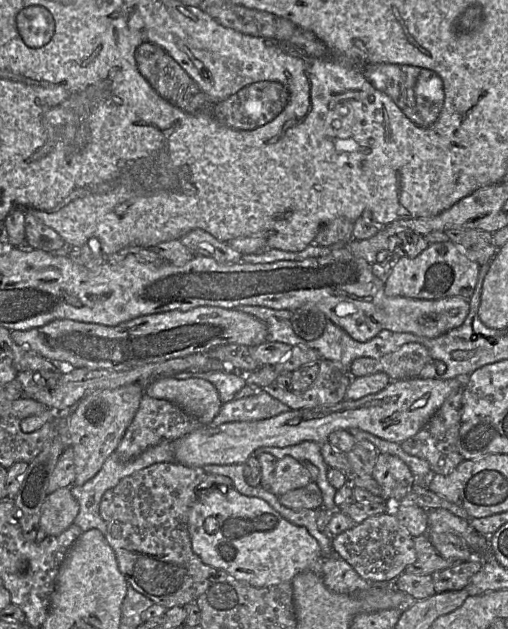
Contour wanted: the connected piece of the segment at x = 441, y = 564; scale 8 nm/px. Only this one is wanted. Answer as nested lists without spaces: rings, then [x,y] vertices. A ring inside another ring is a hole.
[[[426,534],[414,537],[414,545],[416,550],[416,561],[408,565],[404,573],[413,575],[432,575],[454,564],[452,561],[446,560],[440,556]]]

